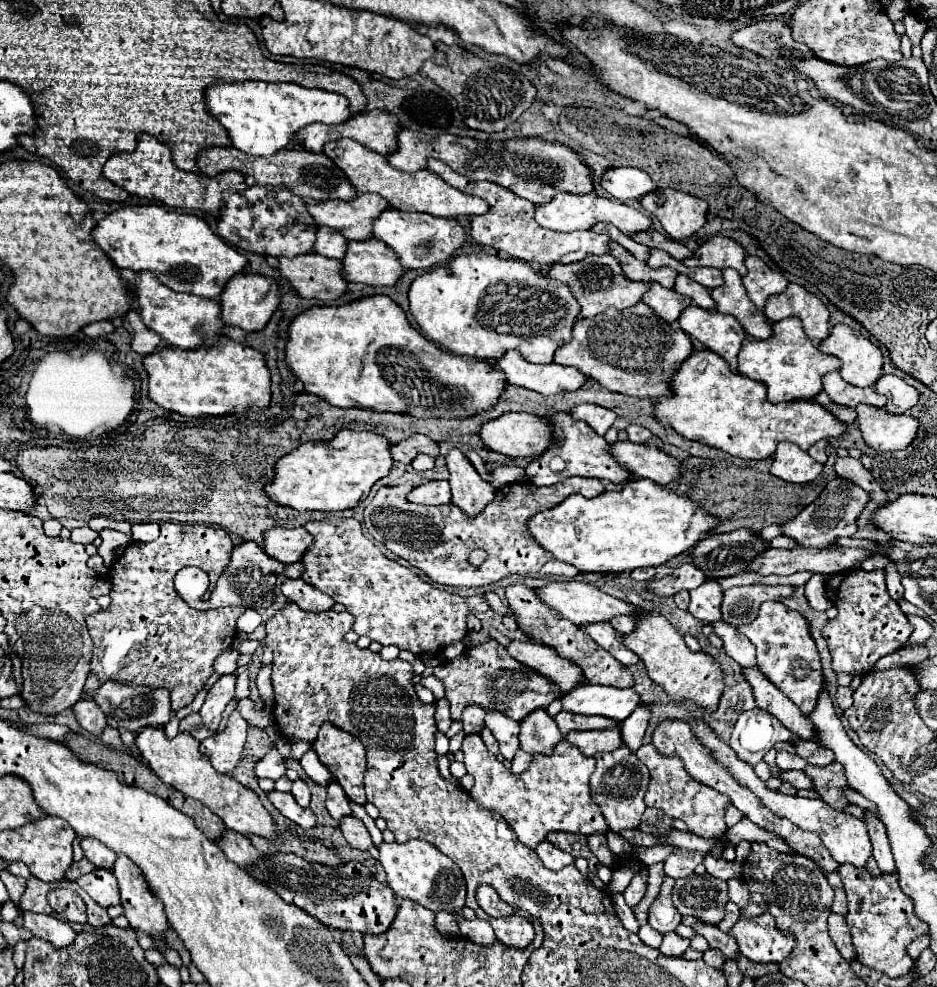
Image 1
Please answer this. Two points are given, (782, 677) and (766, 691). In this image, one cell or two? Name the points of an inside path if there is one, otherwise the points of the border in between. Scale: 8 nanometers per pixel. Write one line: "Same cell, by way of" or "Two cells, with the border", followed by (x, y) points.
Two cells, with the border (757, 666), (759, 671), (773, 685), (777, 686), (777, 689), (780, 689), (797, 705), (801, 713), (809, 716)

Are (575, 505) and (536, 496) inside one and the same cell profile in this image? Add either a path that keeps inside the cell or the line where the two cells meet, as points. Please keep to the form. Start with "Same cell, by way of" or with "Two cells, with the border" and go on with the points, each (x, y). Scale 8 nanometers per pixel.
Two cells, with the border (526, 522), (535, 513), (538, 513), (538, 510), (551, 509), (551, 507), (558, 505), (572, 494), (578, 493), (588, 498), (601, 494)

